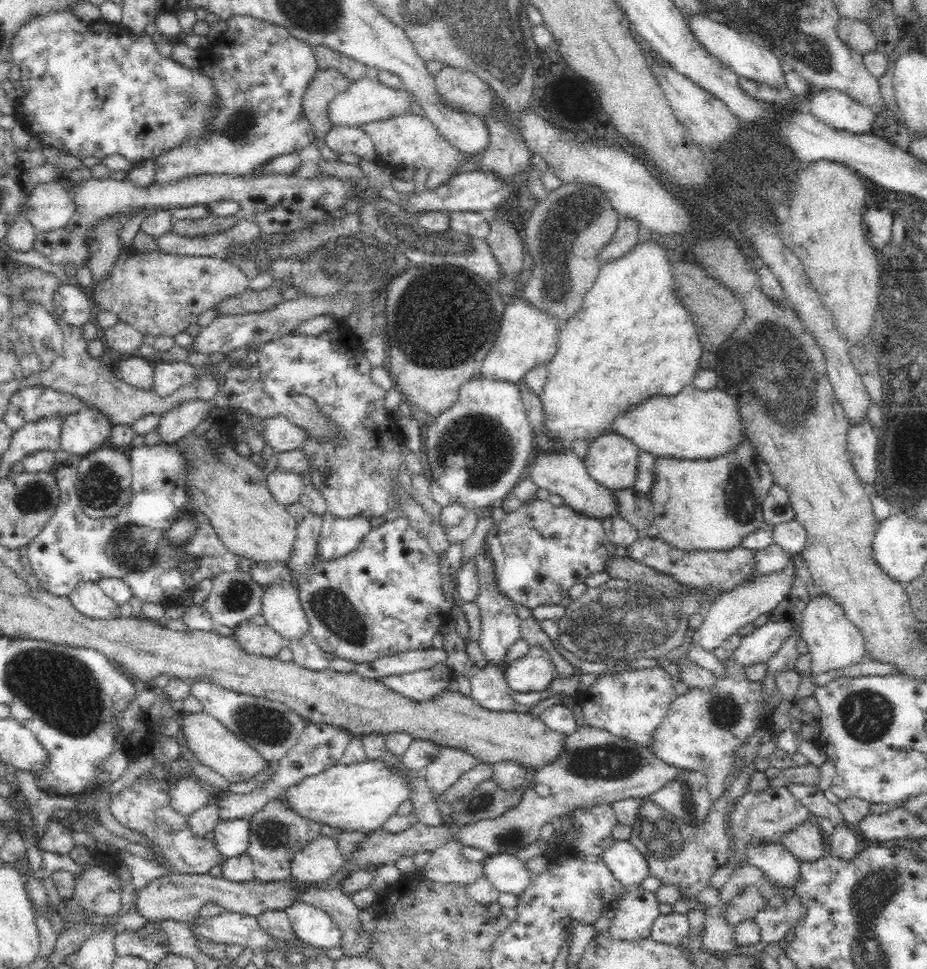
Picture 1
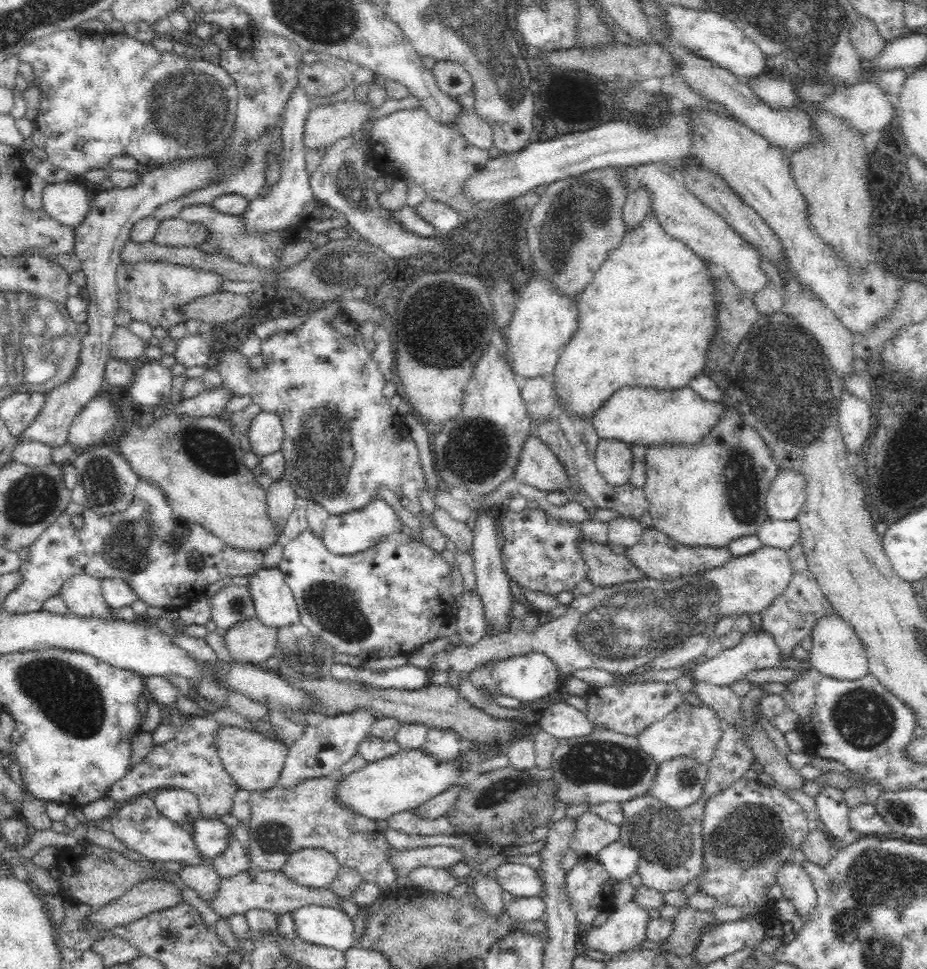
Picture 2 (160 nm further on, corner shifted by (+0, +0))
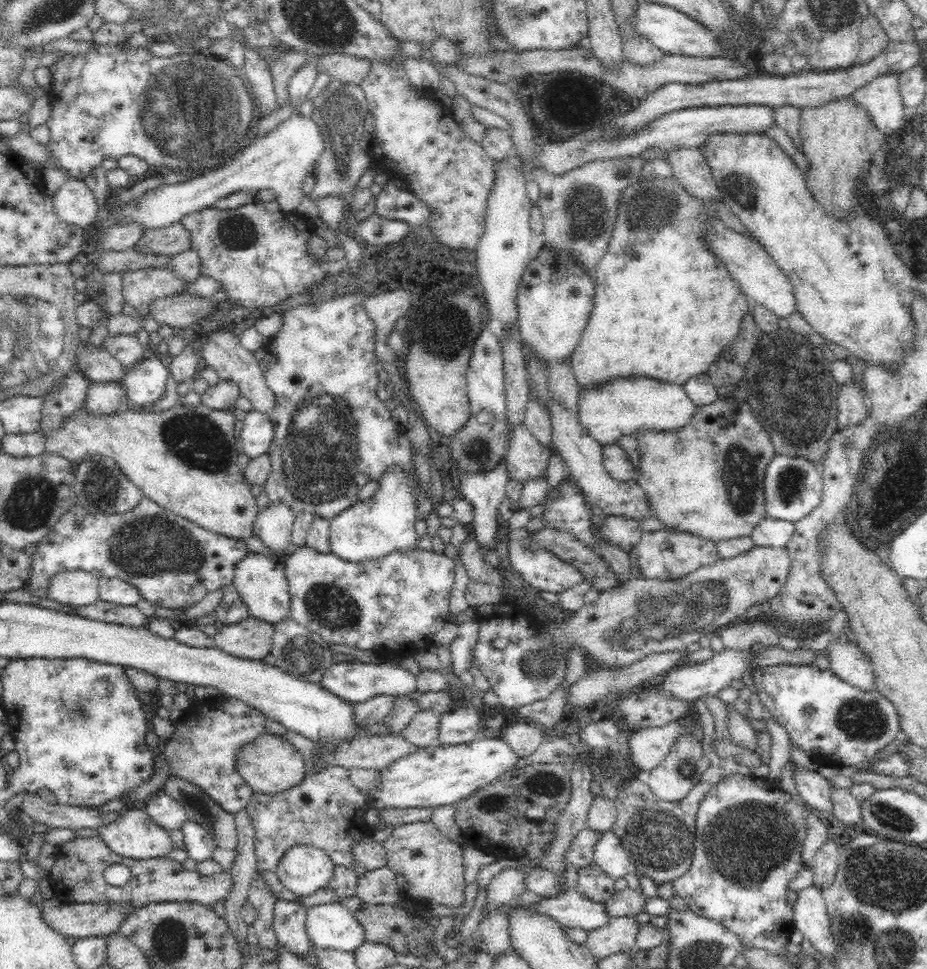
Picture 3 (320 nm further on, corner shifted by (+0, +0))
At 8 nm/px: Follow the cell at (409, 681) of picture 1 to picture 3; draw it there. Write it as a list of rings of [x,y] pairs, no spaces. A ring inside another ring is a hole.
[[[353,660],[340,661],[339,663],[333,662],[332,666],[326,668],[324,674],[322,674],[320,684],[328,692],[336,694],[341,699],[359,703],[372,698],[372,696],[378,696],[378,694],[391,694],[398,697],[402,696],[402,694],[414,692],[416,691],[416,678],[417,676],[414,676],[408,670],[390,662],[368,664]]]

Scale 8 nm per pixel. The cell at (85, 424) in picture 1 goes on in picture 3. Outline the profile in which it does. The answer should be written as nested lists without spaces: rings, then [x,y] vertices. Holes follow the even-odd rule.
[[[100,382],[88,388],[85,406],[92,415],[112,415],[125,412],[128,401],[119,382]]]

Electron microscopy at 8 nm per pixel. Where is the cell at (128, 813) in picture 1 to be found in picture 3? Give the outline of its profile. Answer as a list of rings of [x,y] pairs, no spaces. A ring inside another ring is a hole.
[[[141,806],[131,807],[116,822],[100,826],[98,832],[111,852],[127,858],[164,857],[173,848],[169,831],[153,824]]]

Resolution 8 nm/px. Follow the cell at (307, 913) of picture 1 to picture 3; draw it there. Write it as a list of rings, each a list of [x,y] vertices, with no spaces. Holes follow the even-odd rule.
[[[342,904],[312,906],[306,914],[305,929],[315,948],[354,953],[366,941],[363,926]]]

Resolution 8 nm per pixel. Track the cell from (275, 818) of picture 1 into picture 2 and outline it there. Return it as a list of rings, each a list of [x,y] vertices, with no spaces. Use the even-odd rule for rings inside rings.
[[[340,773],[310,778],[284,788],[281,784],[263,791],[252,791],[250,853],[260,871],[281,871],[292,852],[304,848],[322,848],[330,852],[339,865],[356,870],[362,881],[380,885],[383,890],[395,888],[396,870],[387,862],[391,848],[373,819],[361,816],[337,799]]]

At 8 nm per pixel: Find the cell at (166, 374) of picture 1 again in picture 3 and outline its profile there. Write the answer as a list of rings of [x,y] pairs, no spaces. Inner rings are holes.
[[[143,358],[136,365],[125,370],[121,379],[126,397],[134,405],[143,407],[153,405],[165,392],[169,368],[156,358]]]

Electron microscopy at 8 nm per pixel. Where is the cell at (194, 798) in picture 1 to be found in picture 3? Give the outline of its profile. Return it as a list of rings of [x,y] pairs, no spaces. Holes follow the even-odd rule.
[[[162,791],[145,801],[141,807],[148,813],[153,824],[168,831],[180,830],[182,824],[187,821],[182,805]]]

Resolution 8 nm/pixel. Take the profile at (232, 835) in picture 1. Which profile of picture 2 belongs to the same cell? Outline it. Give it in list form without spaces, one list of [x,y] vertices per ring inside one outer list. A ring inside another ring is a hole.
[[[201,817],[191,822],[195,846],[204,857],[214,859],[229,846],[229,832],[222,821]]]

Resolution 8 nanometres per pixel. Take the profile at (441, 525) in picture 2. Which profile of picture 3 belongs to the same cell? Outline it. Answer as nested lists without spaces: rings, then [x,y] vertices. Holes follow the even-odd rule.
[[[470,536],[462,544],[460,549],[460,560],[462,560],[470,580],[476,583],[486,583],[489,587],[493,584],[502,584],[502,578],[498,568],[486,563],[478,553],[479,541]]]

